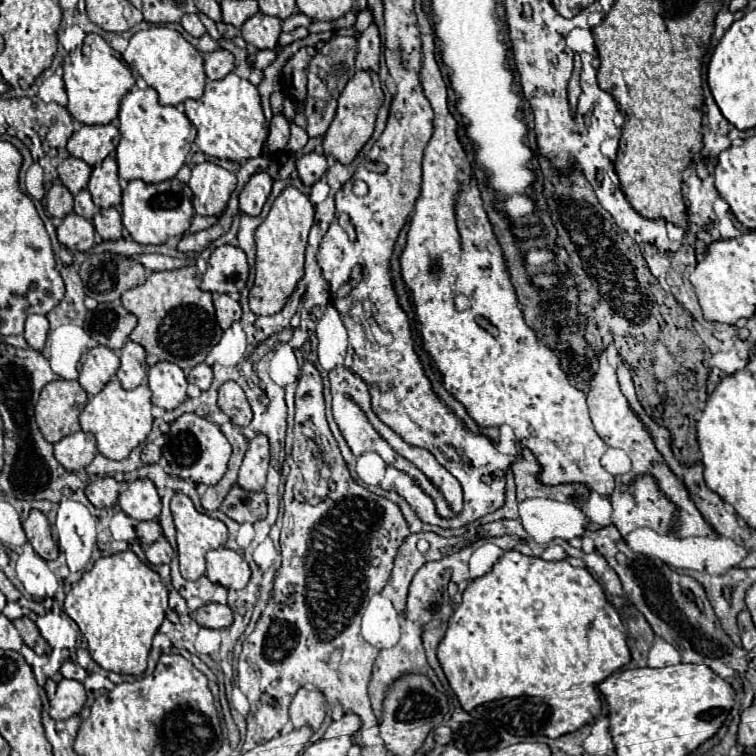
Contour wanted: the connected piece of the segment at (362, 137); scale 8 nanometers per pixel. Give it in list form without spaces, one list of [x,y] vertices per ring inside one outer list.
[[[366,70],[366,72],[356,72],[354,78],[346,84],[344,92],[338,96],[338,108],[336,108],[336,116],[334,122],[330,124],[322,148],[326,156],[332,156],[336,162],[340,164],[350,164],[358,152],[362,150],[362,146],[370,140],[372,132],[374,132],[374,122],[376,122],[376,114],[378,108],[384,102],[384,92],[380,88],[380,80],[378,74]]]

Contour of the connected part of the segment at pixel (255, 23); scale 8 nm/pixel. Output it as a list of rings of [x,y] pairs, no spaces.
[[[262,12],[248,18],[242,26],[242,38],[260,50],[274,48],[280,38],[280,32],[282,32],[282,20]]]

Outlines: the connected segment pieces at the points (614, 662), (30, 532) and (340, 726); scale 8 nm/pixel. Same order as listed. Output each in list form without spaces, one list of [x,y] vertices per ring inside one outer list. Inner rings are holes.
[[[508,550],[488,574],[474,578],[462,596],[464,600],[450,616],[446,634],[438,644],[438,660],[468,714],[474,718],[500,716],[500,722],[522,738],[558,738],[600,714],[596,686],[630,662],[630,650],[626,646],[626,628],[616,608],[606,600],[600,582],[586,568],[574,568],[568,560],[546,562]]]
[[[38,510],[30,512],[30,516],[24,522],[24,532],[26,532],[32,548],[44,560],[56,560],[58,558],[58,544],[54,542],[52,532],[50,532],[50,524],[42,512],[38,512]]]
[[[346,714],[342,720],[332,722],[324,734],[324,738],[338,738],[338,736],[352,736],[356,730],[360,730],[360,720],[356,714]]]

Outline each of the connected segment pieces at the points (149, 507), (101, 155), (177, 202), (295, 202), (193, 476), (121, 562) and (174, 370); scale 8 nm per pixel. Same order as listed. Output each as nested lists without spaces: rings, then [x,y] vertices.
[[[148,478],[130,482],[118,498],[120,508],[134,520],[154,520],[160,514],[160,496]]]
[[[114,124],[106,126],[82,126],[68,140],[68,152],[74,158],[84,160],[88,166],[102,164],[102,160],[116,150],[120,140]]]
[[[178,178],[160,184],[130,180],[122,192],[122,224],[138,244],[164,244],[170,236],[182,236],[190,228],[192,216],[192,190]]]
[[[288,186],[272,204],[266,220],[256,230],[256,280],[250,290],[250,310],[254,314],[272,316],[278,314],[298,282],[304,276],[304,252],[308,244],[308,232],[314,224],[314,206],[300,190]]]
[[[182,414],[178,420],[174,420],[170,424],[170,432],[166,434],[166,444],[162,448],[162,456],[168,460],[174,476],[192,484],[206,486],[214,486],[222,480],[228,468],[230,454],[232,454],[230,442],[220,432],[220,428],[196,414]]]
[[[130,550],[98,558],[92,570],[72,586],[64,600],[64,612],[78,624],[88,642],[92,660],[104,670],[142,676],[154,634],[168,610],[168,592],[160,576]]]
[[[158,362],[148,370],[148,386],[152,390],[152,404],[174,410],[186,400],[186,378],[184,372],[172,362]]]

